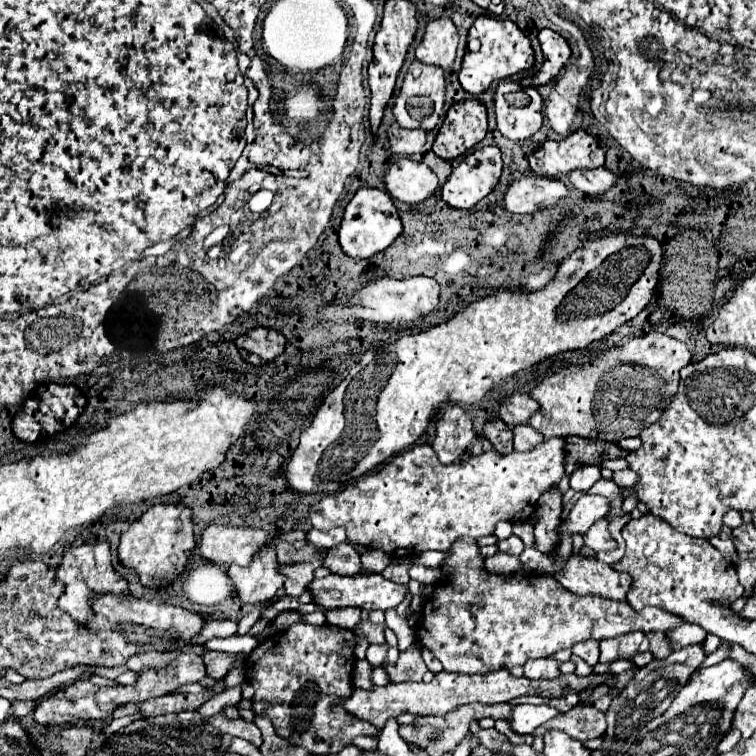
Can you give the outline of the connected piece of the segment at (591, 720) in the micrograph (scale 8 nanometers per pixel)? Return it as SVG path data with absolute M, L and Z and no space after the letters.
M576 706L570 712L558 714L544 726L536 730L536 734L542 734L544 730L564 730L572 738L584 742L590 738L600 738L606 730L604 714L598 712L594 706Z

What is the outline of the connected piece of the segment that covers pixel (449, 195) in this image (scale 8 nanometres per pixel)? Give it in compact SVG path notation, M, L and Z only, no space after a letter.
M496 146L468 154L440 188L440 198L450 208L472 208L492 192L502 174L502 158Z

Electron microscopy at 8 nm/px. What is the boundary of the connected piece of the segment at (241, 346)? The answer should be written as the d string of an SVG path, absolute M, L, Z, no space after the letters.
M252 328L234 340L240 356L254 364L266 364L284 352L284 336L272 328Z

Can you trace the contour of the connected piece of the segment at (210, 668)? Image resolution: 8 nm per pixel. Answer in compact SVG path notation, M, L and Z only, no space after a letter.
M206 652L204 654L206 674L210 678L214 678L214 680L220 680L232 668L234 660L236 660L236 654L228 654L228 652Z

